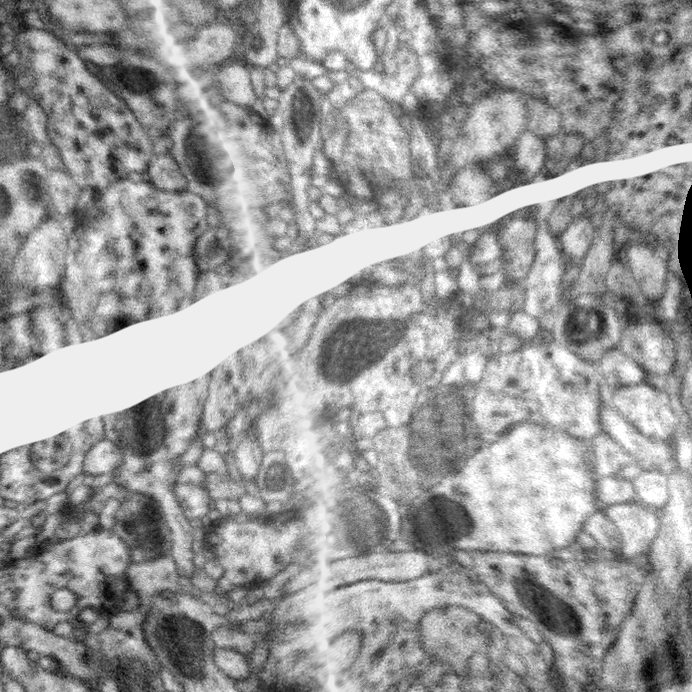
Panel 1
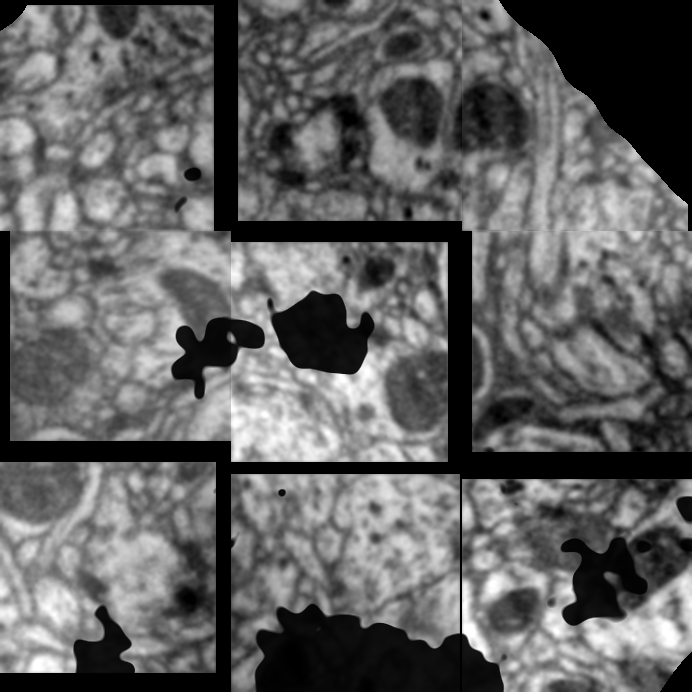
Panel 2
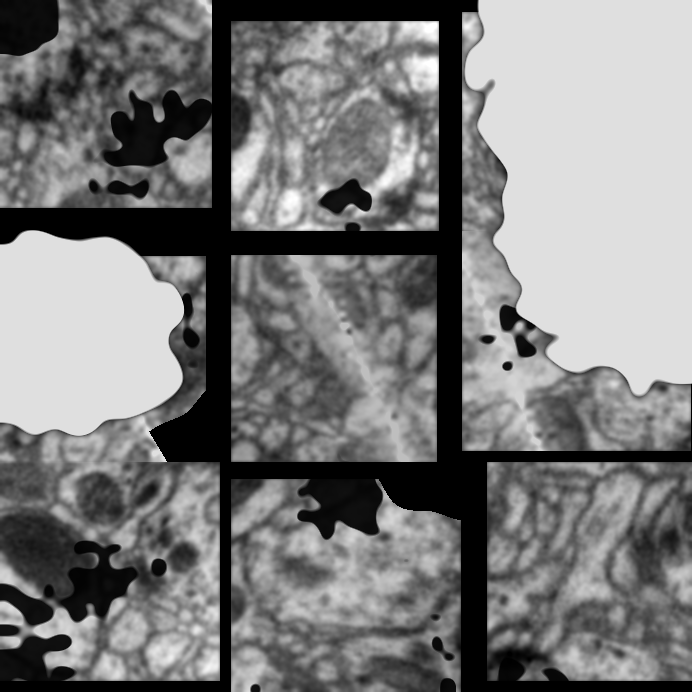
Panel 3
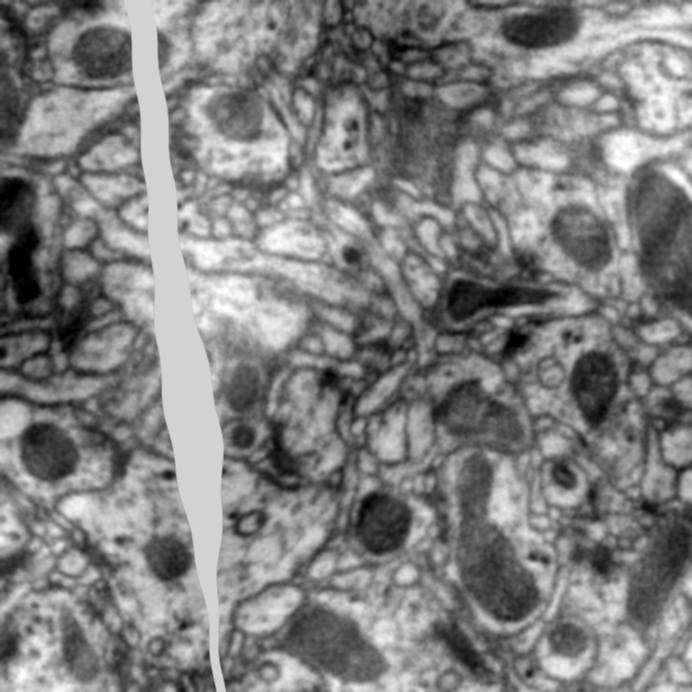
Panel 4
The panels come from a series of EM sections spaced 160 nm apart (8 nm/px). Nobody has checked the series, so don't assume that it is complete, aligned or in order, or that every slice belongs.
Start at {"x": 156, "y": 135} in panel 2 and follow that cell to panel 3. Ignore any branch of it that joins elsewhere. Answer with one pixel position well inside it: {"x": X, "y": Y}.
{"x": 210, "y": 659}

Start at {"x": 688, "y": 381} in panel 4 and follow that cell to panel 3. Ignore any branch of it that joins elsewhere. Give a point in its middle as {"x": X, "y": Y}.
{"x": 159, "y": 652}

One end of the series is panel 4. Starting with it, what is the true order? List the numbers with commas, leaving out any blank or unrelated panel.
4, 3, 2, 1

